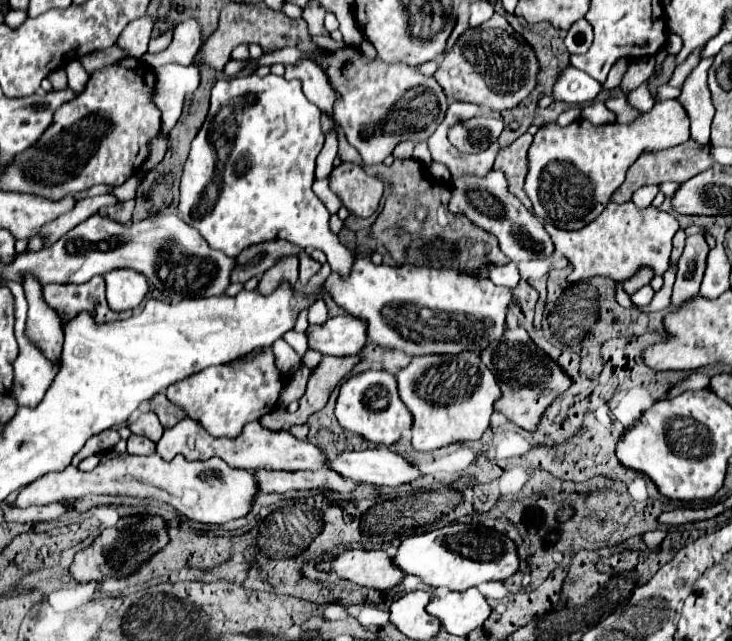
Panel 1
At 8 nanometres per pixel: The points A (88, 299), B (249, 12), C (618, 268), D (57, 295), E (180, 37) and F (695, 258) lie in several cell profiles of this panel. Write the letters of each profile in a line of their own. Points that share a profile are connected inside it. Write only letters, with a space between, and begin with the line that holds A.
A D
B
C
E
F

